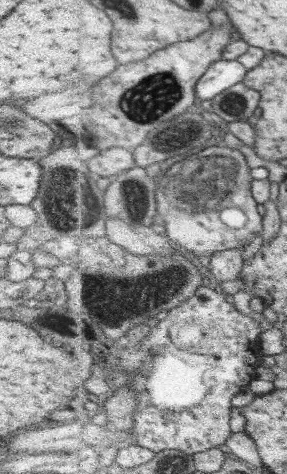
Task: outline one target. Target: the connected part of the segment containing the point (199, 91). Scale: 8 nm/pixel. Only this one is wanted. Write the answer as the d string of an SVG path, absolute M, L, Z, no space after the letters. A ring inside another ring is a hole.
M239 60L214 62L196 84L196 95L201 100L213 100L225 90L243 82L248 68Z

